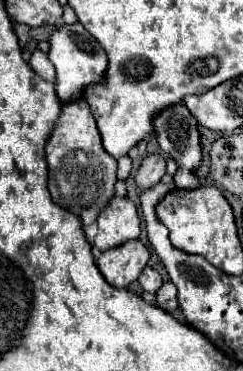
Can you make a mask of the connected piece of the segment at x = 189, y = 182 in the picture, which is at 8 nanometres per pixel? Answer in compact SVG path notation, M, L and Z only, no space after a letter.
M183 104L169 106L155 120L155 134L159 146L177 162L175 186L177 188L197 188L199 180L191 170L201 162L199 132L195 118Z

